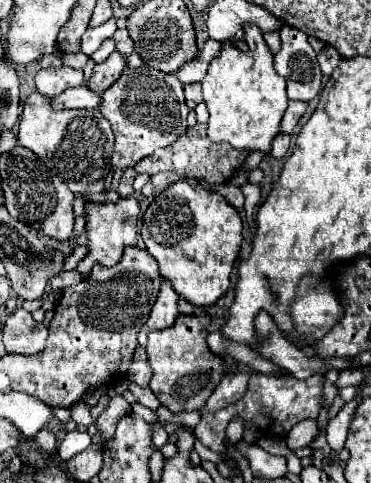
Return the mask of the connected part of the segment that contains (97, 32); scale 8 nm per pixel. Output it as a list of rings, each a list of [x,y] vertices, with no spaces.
[[[115,18],[107,20],[105,24],[101,24],[101,26],[97,26],[97,28],[89,28],[89,30],[81,36],[81,52],[83,52],[85,56],[91,56],[91,54],[101,46],[103,40],[107,40],[107,38],[113,36],[115,30],[117,30]]]

